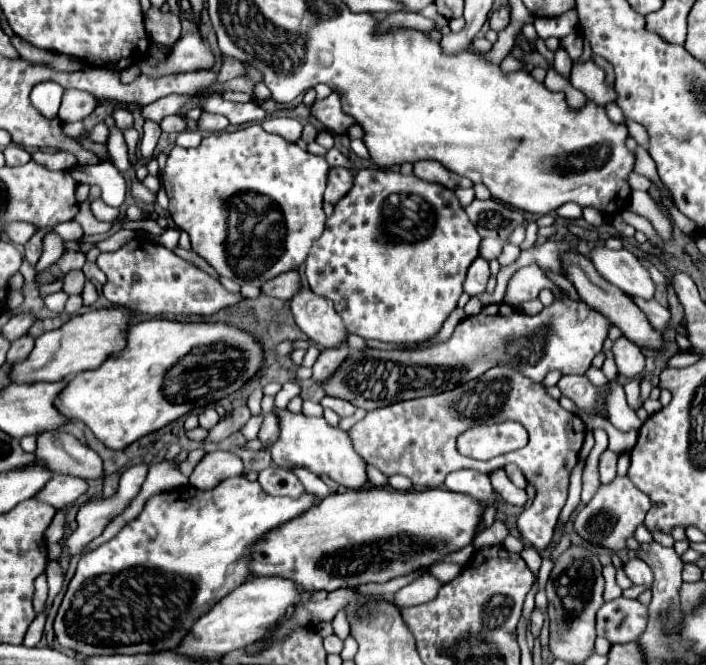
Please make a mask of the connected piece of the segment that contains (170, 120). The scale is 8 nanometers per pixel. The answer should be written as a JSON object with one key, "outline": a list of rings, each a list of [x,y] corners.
{"outline":[[[171,115],[171,117],[165,117],[161,121],[161,129],[165,133],[181,133],[185,129],[185,117],[179,117],[179,115]]]}

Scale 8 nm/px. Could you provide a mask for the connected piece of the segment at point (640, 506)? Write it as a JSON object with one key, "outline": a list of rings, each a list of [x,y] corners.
{"outline":[[[615,477],[609,485],[601,485],[595,497],[579,511],[579,515],[575,517],[575,531],[591,543],[619,551],[625,547],[625,539],[633,535],[635,527],[643,523],[645,513],[651,507],[649,503],[649,497],[635,489],[629,477]]]}

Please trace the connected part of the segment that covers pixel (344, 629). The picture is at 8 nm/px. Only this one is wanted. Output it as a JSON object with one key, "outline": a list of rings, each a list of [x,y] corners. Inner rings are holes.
{"outline":[[[339,611],[337,615],[335,615],[335,619],[333,619],[333,631],[335,631],[335,635],[339,637],[339,639],[345,639],[347,635],[349,635],[349,621],[347,621],[347,615],[343,613],[343,611]]]}

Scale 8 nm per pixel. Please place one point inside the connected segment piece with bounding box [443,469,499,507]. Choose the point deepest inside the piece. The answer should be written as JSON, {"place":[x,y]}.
{"place":[476,485]}

